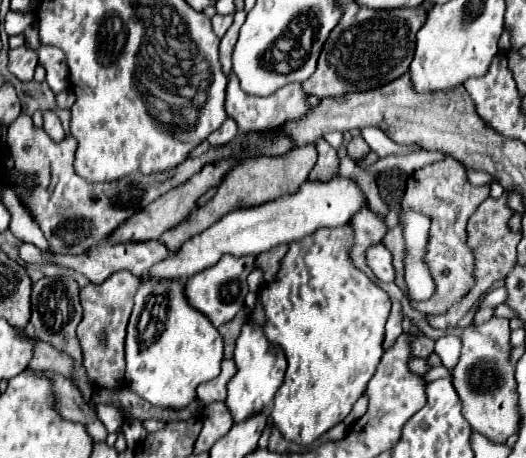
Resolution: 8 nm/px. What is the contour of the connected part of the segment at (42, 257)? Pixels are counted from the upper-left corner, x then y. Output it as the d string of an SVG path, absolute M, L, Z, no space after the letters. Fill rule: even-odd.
M22 242L18 252L20 252L20 260L26 264L46 264L50 258L50 254L40 252L34 244L28 244L28 242Z

